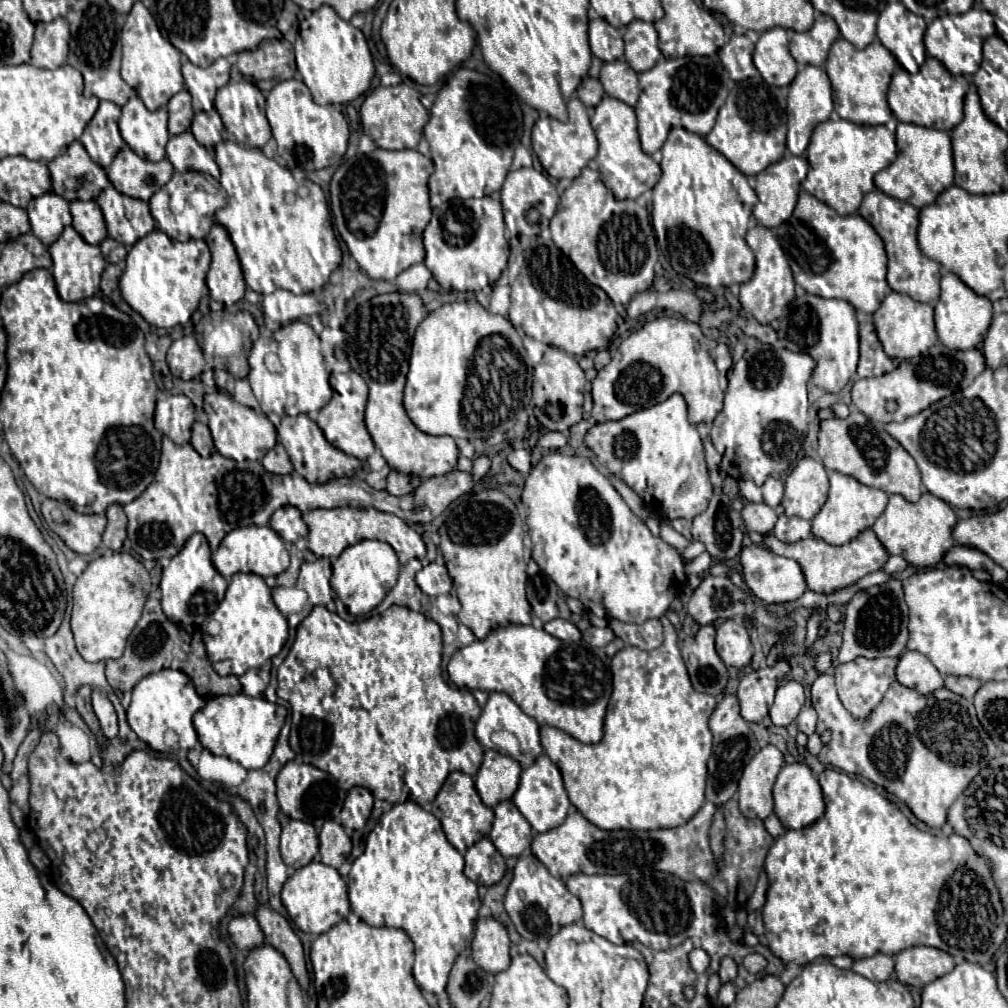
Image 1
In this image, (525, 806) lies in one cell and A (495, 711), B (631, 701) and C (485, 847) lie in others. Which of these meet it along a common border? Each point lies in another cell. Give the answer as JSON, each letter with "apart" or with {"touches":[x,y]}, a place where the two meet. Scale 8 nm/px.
{"A":{"touches":[533,762]},"B":{"touches":[561,777]},"C":"apart"}

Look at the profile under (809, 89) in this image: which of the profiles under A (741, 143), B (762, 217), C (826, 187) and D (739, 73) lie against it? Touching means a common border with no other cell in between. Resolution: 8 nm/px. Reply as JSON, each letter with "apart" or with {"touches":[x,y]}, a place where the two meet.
{"A":{"touches":[786,118]},"B":{"touches":[795,154]},"C":{"touches":[814,129]},"D":"apart"}

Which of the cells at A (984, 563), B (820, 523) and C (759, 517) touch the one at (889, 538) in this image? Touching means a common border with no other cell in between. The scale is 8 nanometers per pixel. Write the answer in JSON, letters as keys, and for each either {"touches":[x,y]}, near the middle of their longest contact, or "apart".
{"A":{"touches":[946,552]},"B":{"touches":[881,512]},"C":"apart"}

